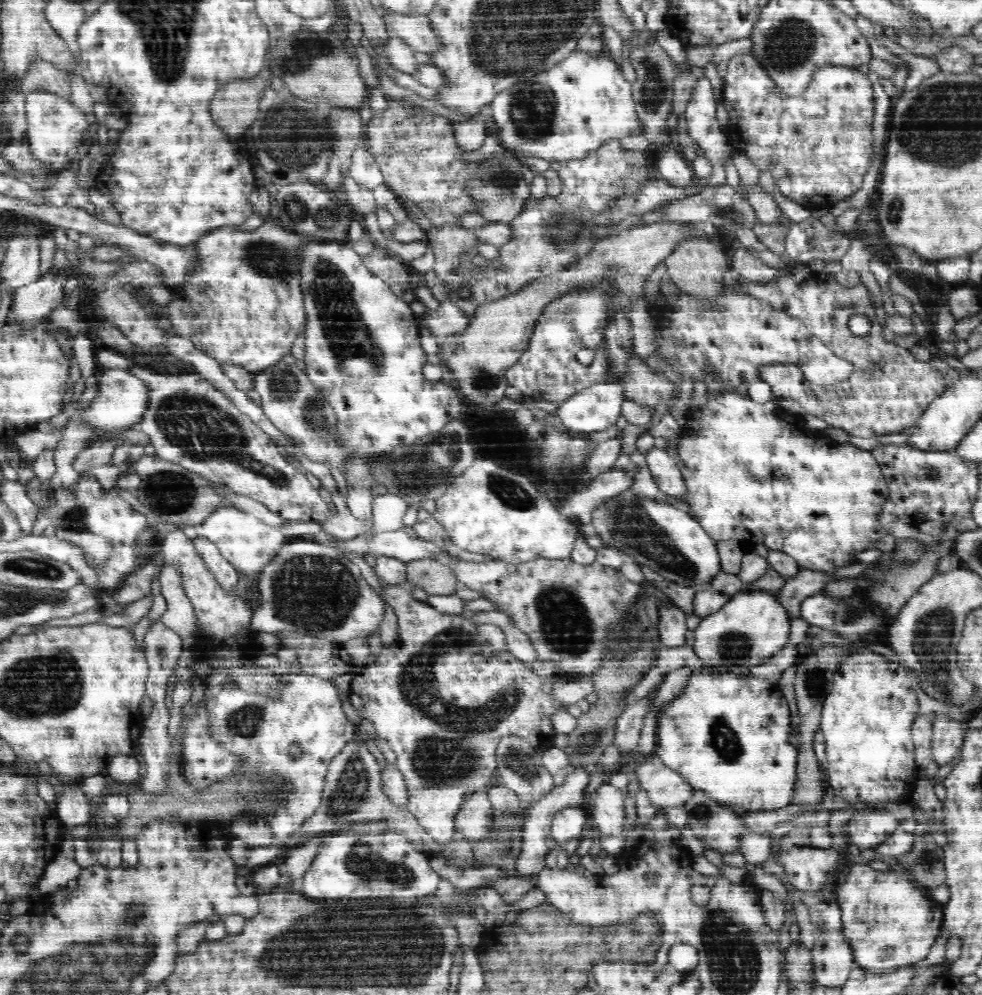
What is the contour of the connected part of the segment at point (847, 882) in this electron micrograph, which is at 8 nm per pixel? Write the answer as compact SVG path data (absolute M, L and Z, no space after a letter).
M864 862L851 866L843 883L837 883L831 900L840 907L842 929L845 941L852 947L855 964L872 974L890 972L901 966L914 965L924 960L938 932L943 926L943 908L945 904L928 899L908 877L898 873L872 870L870 866L862 866Z

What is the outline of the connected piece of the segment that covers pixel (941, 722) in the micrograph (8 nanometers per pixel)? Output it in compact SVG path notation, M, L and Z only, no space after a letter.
M938 717L932 726L932 760L939 767L946 766L963 745L965 725L955 719Z

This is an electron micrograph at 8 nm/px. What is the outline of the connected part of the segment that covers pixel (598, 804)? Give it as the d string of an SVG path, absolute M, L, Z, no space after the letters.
M604 782L596 789L590 816L596 824L594 828L600 830L601 835L618 835L622 832L626 818L625 793L608 782Z

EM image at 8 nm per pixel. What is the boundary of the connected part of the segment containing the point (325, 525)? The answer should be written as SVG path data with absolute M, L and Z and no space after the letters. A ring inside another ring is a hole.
M338 490L338 494L332 494L332 502L336 506L337 513L334 518L320 521L322 533L334 537L336 541L348 541L368 533L374 526L372 517L360 521L354 519L352 512L347 508L347 500Z

